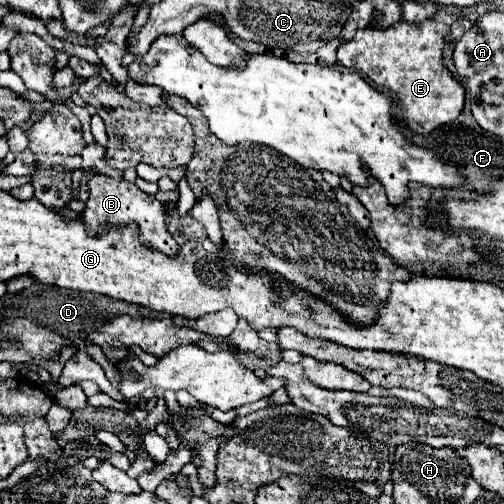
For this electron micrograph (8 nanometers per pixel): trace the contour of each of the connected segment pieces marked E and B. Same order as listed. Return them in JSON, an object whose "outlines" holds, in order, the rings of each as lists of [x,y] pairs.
{"outlines":[[[[425,20],[419,24],[399,22],[387,30],[357,30],[353,40],[343,42],[337,50],[337,60],[349,68],[361,72],[377,88],[391,90],[403,114],[403,122],[415,134],[429,134],[431,130],[455,120],[463,110],[465,88],[443,66],[441,54],[449,26],[437,20]]],[[[97,174],[89,180],[89,200],[83,210],[83,222],[87,226],[89,236],[97,236],[107,232],[107,228],[113,226],[127,226],[127,224],[139,224],[139,240],[147,248],[155,248],[167,256],[177,256],[179,244],[173,240],[165,226],[165,204],[157,202],[155,196],[149,196],[141,192],[135,184],[129,184],[125,180],[115,180],[107,174]]]]}

